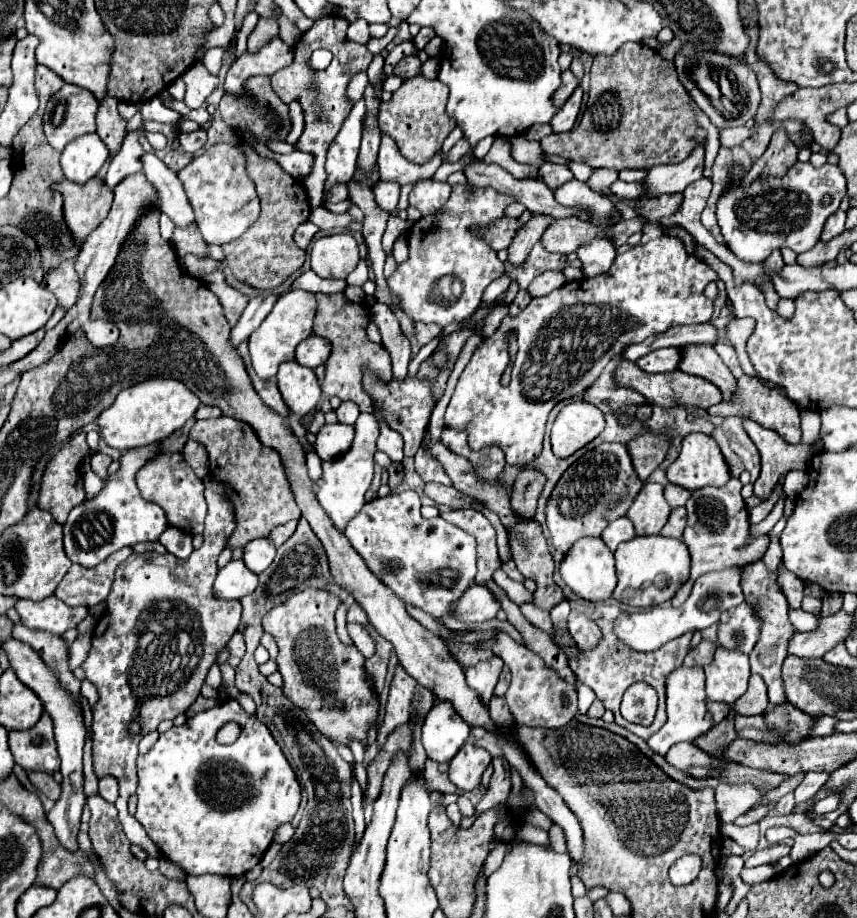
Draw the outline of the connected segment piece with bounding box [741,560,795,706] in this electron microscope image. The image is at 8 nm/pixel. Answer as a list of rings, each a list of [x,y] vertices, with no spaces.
[[[755,560],[743,568],[743,578],[741,578],[741,588],[745,598],[751,602],[753,600],[753,614],[761,620],[759,628],[759,640],[755,648],[751,650],[751,672],[759,674],[763,682],[767,684],[767,696],[773,706],[785,704],[785,690],[783,690],[783,678],[781,678],[781,664],[787,658],[787,644],[789,636],[793,636],[793,624],[789,622],[789,604],[787,598],[779,586],[779,570],[767,570],[763,560]]]

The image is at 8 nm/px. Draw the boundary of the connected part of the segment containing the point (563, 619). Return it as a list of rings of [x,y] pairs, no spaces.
[[[563,600],[561,604],[557,604],[557,608],[553,608],[549,614],[551,614],[551,622],[557,624],[559,628],[567,628],[567,616],[571,612],[571,606],[567,600]]]

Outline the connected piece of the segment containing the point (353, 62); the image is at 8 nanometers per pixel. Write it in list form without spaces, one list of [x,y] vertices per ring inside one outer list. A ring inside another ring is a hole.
[[[327,16],[325,20],[317,20],[311,30],[307,30],[299,42],[293,46],[293,62],[291,66],[275,72],[271,76],[271,86],[277,92],[277,96],[285,102],[299,102],[303,108],[303,120],[305,120],[305,128],[301,138],[295,142],[295,150],[301,152],[309,152],[313,156],[313,166],[309,176],[305,178],[303,186],[307,192],[307,200],[311,208],[319,208],[323,202],[323,186],[327,180],[327,172],[325,172],[325,156],[327,156],[327,148],[333,142],[333,138],[337,136],[337,132],[341,130],[345,118],[349,116],[353,102],[347,98],[347,86],[351,76],[355,76],[357,72],[365,72],[367,66],[373,60],[373,54],[357,44],[347,40],[347,26],[345,20],[341,20],[339,16]],[[317,48],[327,48],[333,54],[331,64],[325,70],[311,70],[309,68],[309,56],[317,50]]]

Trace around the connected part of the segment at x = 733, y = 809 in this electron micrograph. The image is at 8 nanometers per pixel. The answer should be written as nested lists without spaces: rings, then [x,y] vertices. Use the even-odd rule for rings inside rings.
[[[719,784],[715,788],[715,802],[717,814],[721,822],[733,822],[737,816],[745,814],[763,794],[751,784]]]

